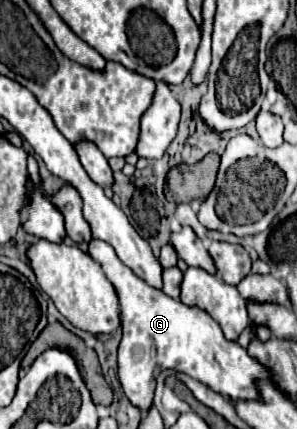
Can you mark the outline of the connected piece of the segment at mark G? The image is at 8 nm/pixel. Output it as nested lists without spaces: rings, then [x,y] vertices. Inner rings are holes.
[[[93,239],[89,243],[89,255],[103,267],[107,279],[113,283],[119,303],[121,303],[121,327],[123,337],[119,343],[119,381],[127,399],[137,405],[143,413],[153,403],[153,387],[155,379],[163,369],[173,369],[185,373],[219,395],[237,399],[253,399],[259,401],[257,381],[271,383],[273,371],[253,359],[241,345],[235,341],[227,341],[219,323],[197,307],[187,307],[177,299],[167,297],[161,289],[147,285],[141,277],[137,277],[121,259],[115,255],[113,247],[105,241]]]

